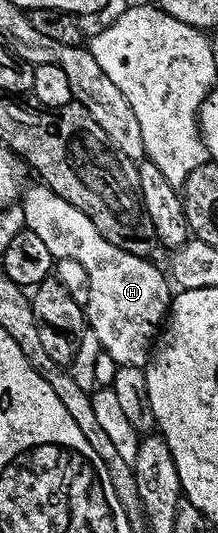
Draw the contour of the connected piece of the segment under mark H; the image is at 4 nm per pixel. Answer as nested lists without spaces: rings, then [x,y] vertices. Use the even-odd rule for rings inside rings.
[[[35,185],[23,192],[24,226],[27,230],[38,233],[46,249],[50,249],[53,260],[69,259],[78,261],[82,269],[86,269],[86,277],[90,277],[90,297],[86,304],[86,323],[98,335],[102,351],[109,353],[114,361],[122,367],[147,367],[152,348],[158,338],[158,332],[170,311],[170,279],[163,270],[160,271],[151,263],[151,258],[135,255],[118,245],[110,245],[98,229],[94,229],[94,221],[82,213],[82,209],[74,209],[62,197],[58,197],[48,187]]]

